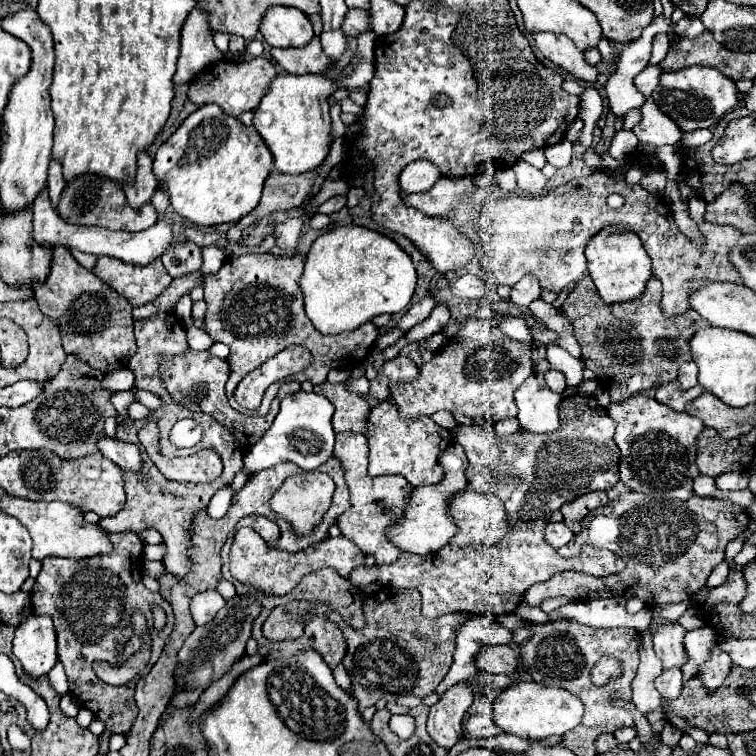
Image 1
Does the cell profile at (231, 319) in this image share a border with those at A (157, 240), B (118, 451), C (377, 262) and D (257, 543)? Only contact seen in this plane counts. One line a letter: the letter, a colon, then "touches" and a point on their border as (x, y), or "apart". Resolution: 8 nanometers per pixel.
A: apart
B: apart
C: touches (310, 319)
D: apart

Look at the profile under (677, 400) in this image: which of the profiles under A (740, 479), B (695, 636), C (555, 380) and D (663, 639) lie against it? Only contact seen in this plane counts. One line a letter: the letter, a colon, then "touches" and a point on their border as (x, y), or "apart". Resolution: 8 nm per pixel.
A: apart
B: apart
C: apart
D: apart

